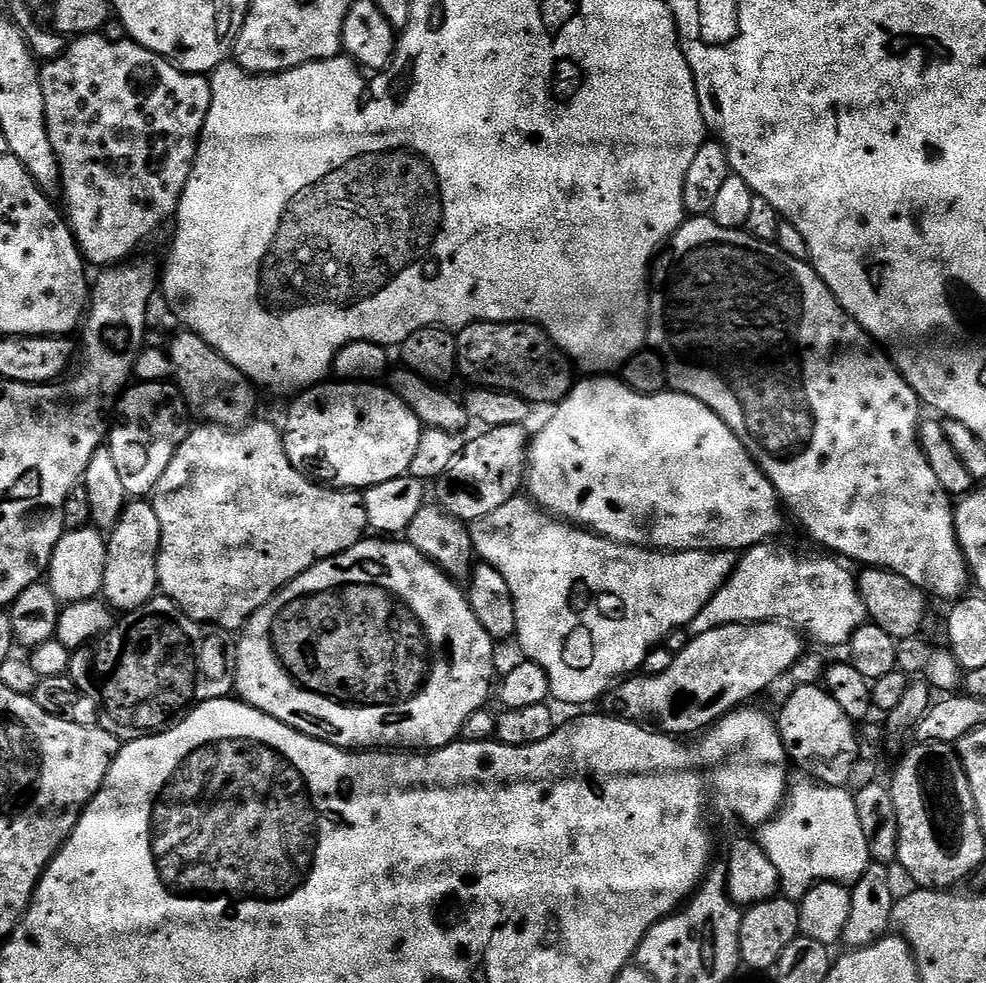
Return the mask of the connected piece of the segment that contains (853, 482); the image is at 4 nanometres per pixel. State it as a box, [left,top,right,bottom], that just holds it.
[646,216,970,602]

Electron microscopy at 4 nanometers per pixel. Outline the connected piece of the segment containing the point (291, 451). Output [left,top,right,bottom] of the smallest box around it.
[282,382,422,490]

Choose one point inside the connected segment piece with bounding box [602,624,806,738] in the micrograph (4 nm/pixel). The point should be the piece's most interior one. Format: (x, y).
(723, 669)

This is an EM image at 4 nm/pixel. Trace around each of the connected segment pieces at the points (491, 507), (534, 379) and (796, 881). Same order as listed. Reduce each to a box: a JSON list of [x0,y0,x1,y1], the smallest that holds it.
[[439,425,529,522],[456,322,573,406],[758,779,869,901]]

